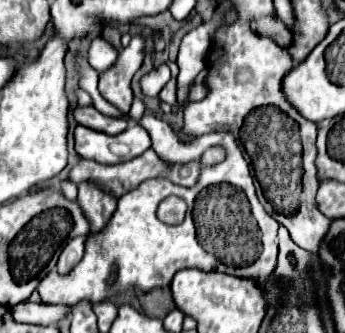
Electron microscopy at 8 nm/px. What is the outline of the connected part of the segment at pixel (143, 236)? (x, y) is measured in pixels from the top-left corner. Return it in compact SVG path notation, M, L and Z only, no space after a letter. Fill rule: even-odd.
M150 114L142 118L140 126L148 130L152 148L166 162L198 162L202 154L212 146L224 148L226 158L218 164L204 166L200 170L198 182L190 188L172 184L164 178L156 178L146 180L136 190L122 196L106 228L98 236L88 238L86 254L80 264L68 276L50 272L40 282L38 292L44 304L74 306L84 298L100 302L128 288L140 288L148 292L152 288L168 286L174 274L182 268L198 268L204 272L216 270L234 276L256 278L258 282L264 282L274 272L278 258L278 222L260 204L248 162L236 146L234 136L230 132L212 132L190 142L182 142L164 120ZM172 194L186 200L188 204L186 218L178 226L166 226L156 218L158 204ZM112 266L118 268L118 274L116 284L108 286Z

